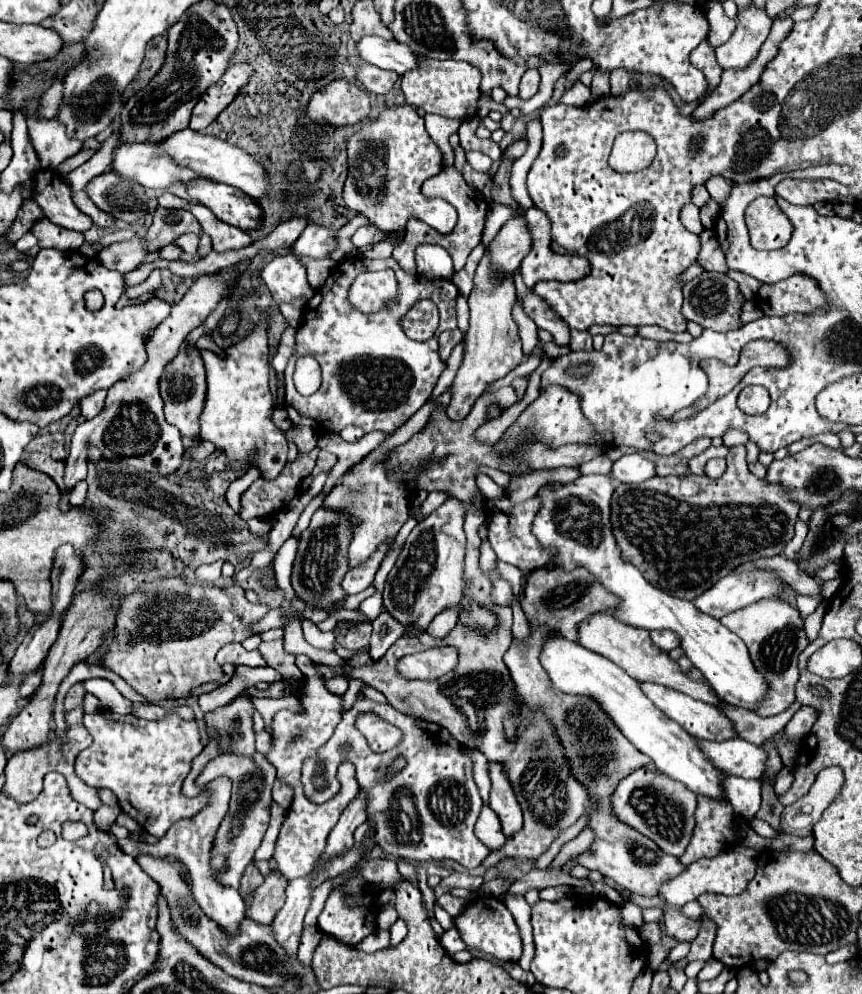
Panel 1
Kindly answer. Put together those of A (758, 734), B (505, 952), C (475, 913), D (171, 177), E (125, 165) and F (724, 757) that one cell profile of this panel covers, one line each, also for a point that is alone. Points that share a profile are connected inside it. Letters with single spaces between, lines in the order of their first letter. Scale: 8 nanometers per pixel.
A
B C
D E
F

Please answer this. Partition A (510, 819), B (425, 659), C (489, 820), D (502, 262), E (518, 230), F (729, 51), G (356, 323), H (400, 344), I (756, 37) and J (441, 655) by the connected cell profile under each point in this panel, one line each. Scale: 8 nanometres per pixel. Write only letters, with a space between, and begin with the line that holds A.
A
B J
C
D E
F I
G H

